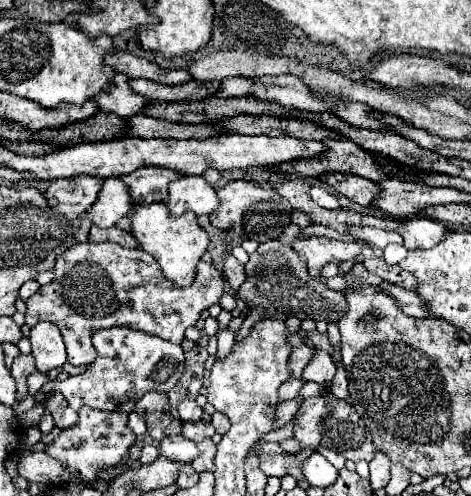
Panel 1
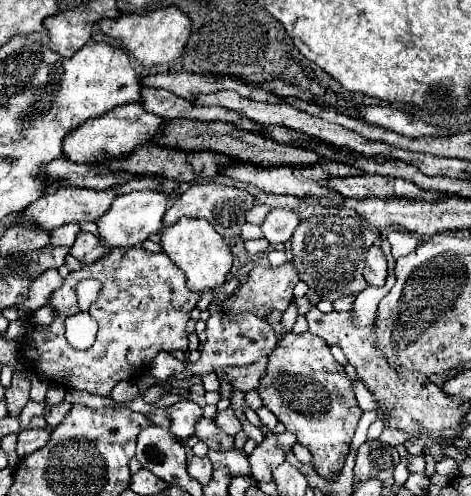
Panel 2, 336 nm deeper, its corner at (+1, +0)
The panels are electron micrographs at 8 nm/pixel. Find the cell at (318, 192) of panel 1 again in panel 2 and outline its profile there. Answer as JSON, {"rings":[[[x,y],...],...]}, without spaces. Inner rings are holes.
{"rings":[[[274,208],[266,220],[262,222],[262,232],[264,232],[264,238],[272,244],[282,244],[282,242],[288,242],[294,228],[298,226],[300,218],[298,218],[298,212],[292,210],[292,208]]]}

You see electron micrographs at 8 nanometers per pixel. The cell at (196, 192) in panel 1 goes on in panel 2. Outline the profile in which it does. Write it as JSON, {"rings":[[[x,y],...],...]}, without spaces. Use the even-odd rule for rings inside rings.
{"rings":[[[140,190],[118,196],[112,202],[112,208],[96,220],[100,230],[100,240],[108,248],[130,248],[148,240],[152,234],[158,234],[164,226],[162,216],[168,210],[168,196],[162,190]]]}

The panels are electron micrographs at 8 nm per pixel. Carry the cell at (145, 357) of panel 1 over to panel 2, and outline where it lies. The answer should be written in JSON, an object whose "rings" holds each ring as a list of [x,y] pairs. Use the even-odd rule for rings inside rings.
{"rings":[[[160,352],[160,354],[152,360],[152,364],[150,364],[152,376],[156,376],[156,378],[160,378],[160,380],[170,378],[170,376],[174,376],[174,374],[178,374],[178,372],[184,372],[184,370],[186,370],[186,364],[184,364],[184,362],[178,362],[178,360],[172,358],[172,354],[168,354],[168,352]]]}

